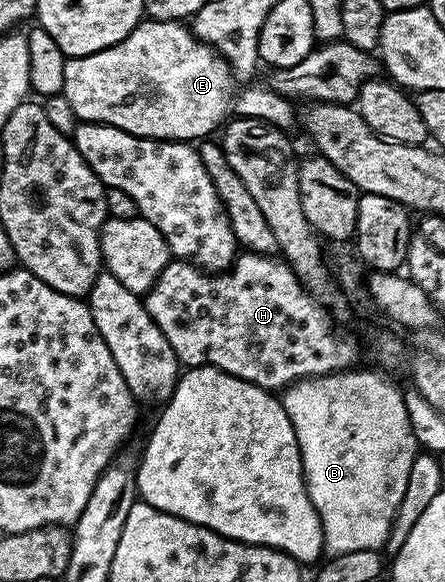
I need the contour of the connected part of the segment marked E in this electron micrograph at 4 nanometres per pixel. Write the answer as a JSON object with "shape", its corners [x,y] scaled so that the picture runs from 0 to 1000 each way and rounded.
{"shape":[[[324,33],[315,36],[312,45],[272,74],[263,74],[254,81],[236,81],[227,88],[218,88],[209,95],[182,95],[180,98],[155,98],[146,108],[146,143],[142,144],[139,163],[146,170],[155,170],[155,184],[164,184],[164,198],[180,210],[204,210],[209,213],[236,213],[245,218],[270,220],[272,225],[288,227],[290,232],[339,237],[348,242],[384,242],[384,244],[422,244],[438,246],[449,239],[465,239],[476,234],[474,227],[490,223],[494,216],[512,206],[515,196],[510,187],[521,187],[528,201],[575,201],[607,215],[620,215],[625,222],[654,225],[665,220],[667,194],[654,189],[656,175],[647,168],[634,167],[620,160],[616,151],[591,146],[557,144],[528,167],[528,146],[533,148],[533,134],[519,122],[508,101],[492,91],[483,89],[472,77],[440,65],[436,55],[427,48],[418,50],[411,36],[342,36]]]}

